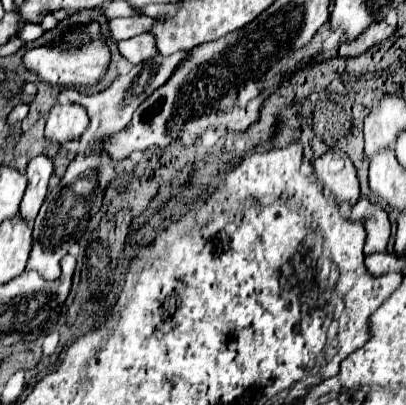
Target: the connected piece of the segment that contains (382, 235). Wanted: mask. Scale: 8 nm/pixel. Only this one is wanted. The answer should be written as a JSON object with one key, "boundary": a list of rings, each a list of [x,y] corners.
{"boundary":[[[360,198],[352,206],[352,220],[362,220],[366,230],[366,246],[364,254],[374,254],[386,250],[390,238],[390,220],[380,204],[370,202],[368,198]]]}

